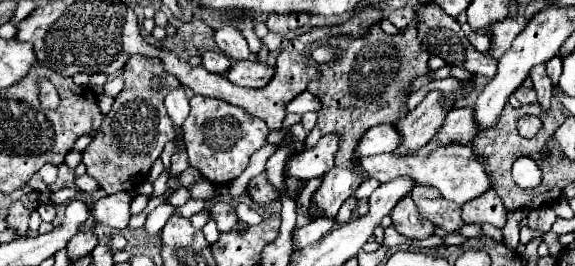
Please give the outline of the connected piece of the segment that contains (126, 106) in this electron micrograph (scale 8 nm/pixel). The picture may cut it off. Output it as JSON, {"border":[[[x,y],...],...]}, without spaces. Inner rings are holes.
{"border":[[[132,56],[122,72],[126,82],[124,90],[116,96],[110,114],[104,116],[104,122],[98,128],[98,136],[82,152],[82,162],[88,168],[86,174],[92,176],[100,184],[100,188],[106,190],[106,194],[136,190],[140,184],[144,184],[154,160],[160,158],[164,144],[174,138],[174,128],[164,108],[164,98],[170,90],[178,88],[180,84],[174,76],[162,72],[166,70],[162,62],[158,62],[158,58]],[[156,76],[162,78],[160,90],[152,88],[152,80]]]}

